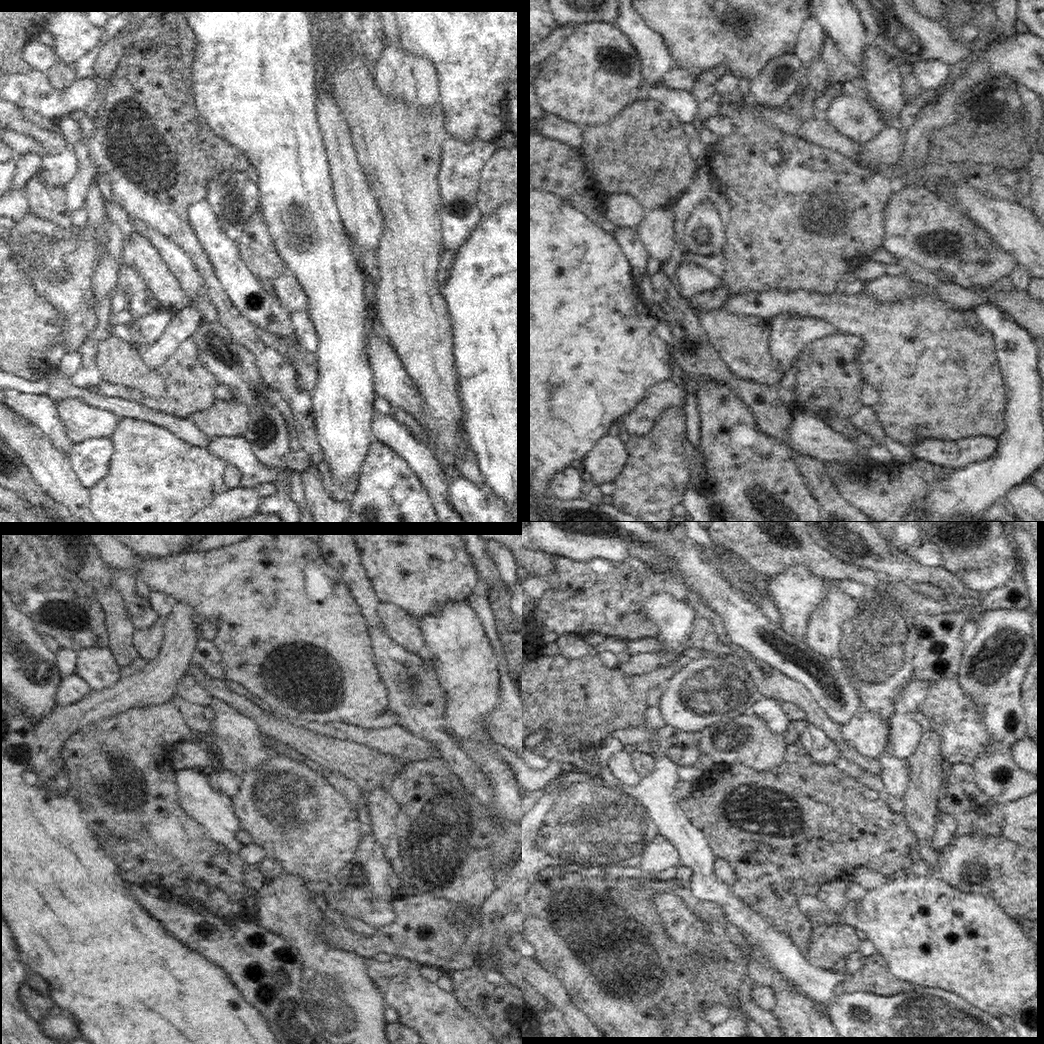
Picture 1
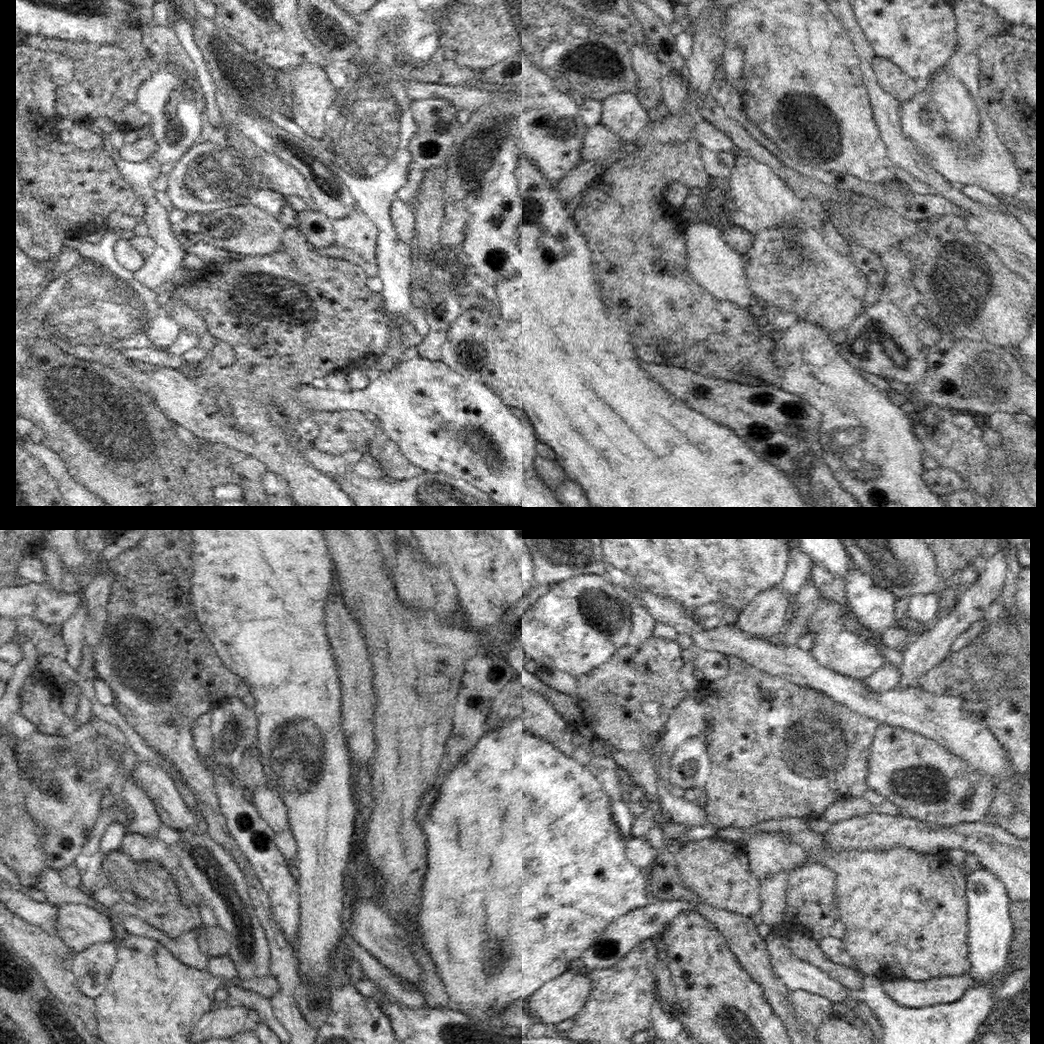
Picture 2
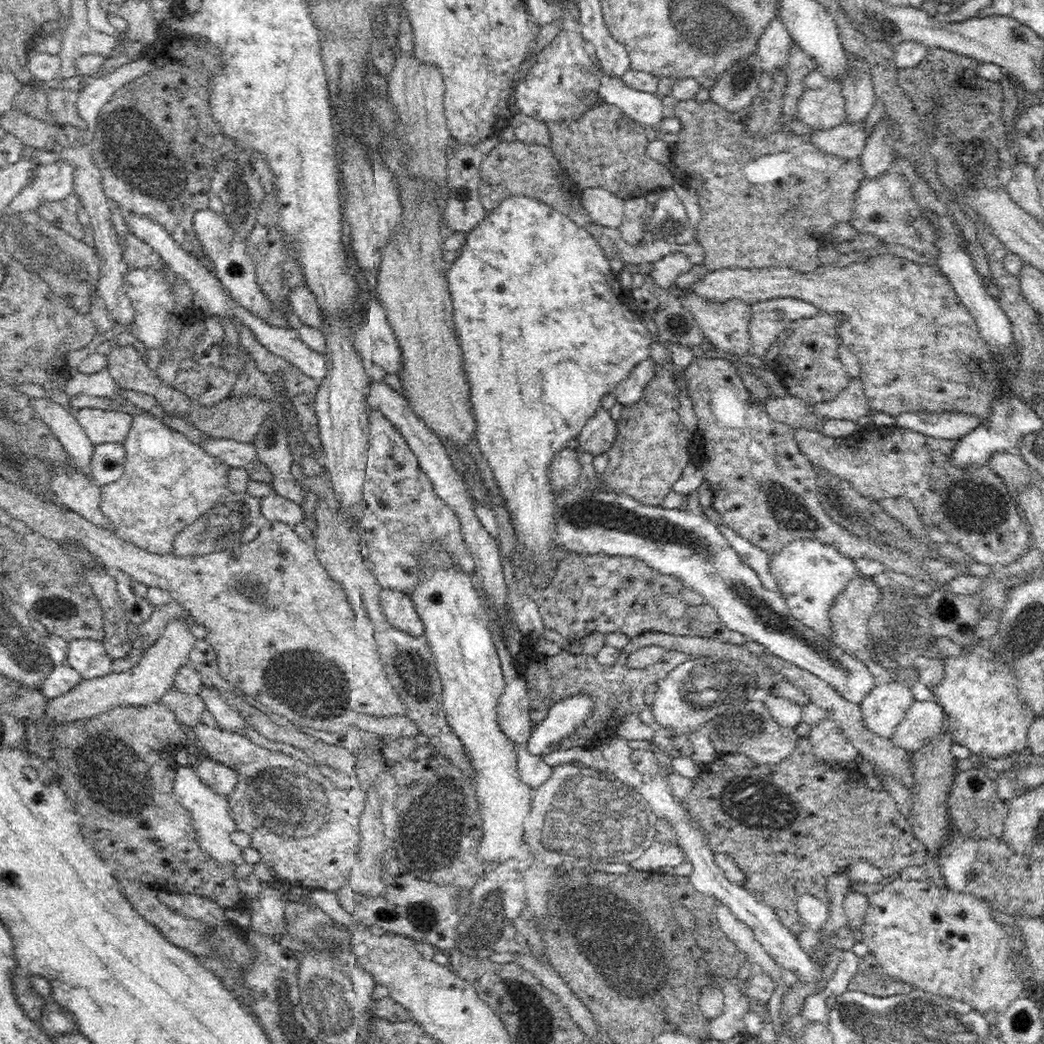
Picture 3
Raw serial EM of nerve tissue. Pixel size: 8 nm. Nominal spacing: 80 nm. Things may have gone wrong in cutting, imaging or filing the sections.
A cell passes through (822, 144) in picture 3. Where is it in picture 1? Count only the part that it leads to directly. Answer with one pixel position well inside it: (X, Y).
(886, 149)

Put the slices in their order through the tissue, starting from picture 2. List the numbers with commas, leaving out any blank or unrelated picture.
2, 1, 3

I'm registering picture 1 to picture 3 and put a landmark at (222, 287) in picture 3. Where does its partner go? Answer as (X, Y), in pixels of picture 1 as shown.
(212, 280)

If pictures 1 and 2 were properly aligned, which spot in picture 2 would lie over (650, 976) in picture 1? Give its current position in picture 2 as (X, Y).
(147, 452)

